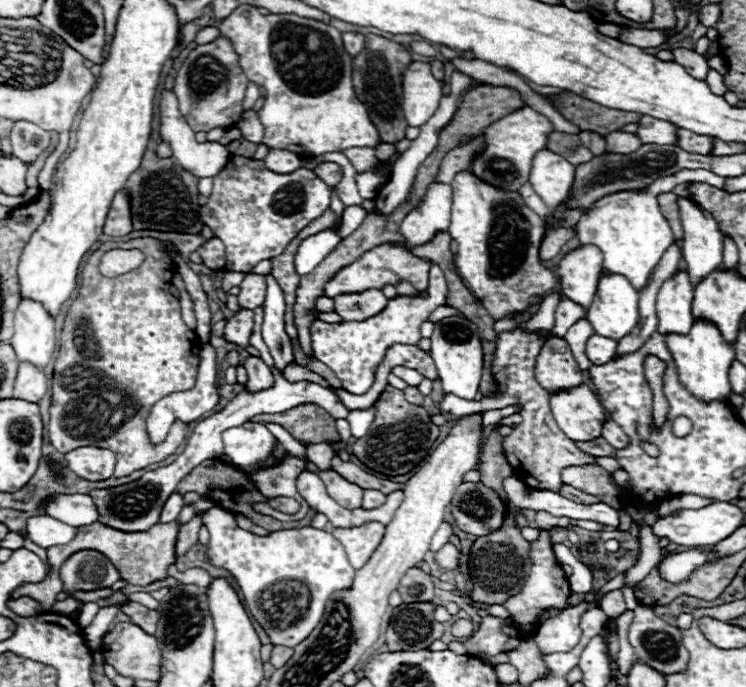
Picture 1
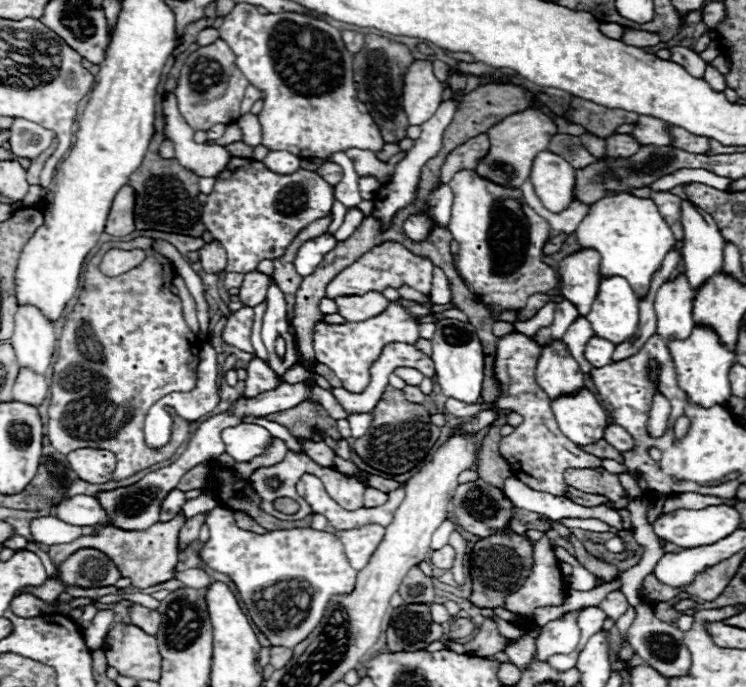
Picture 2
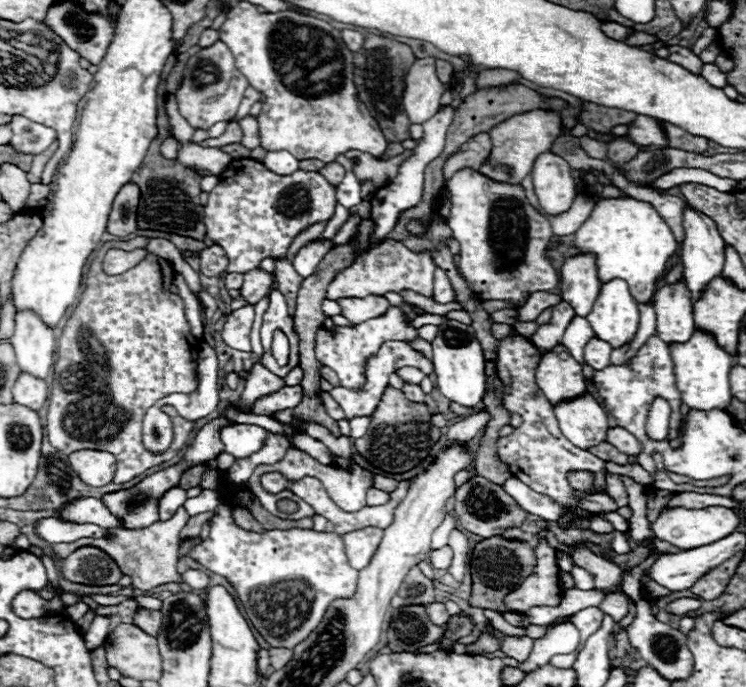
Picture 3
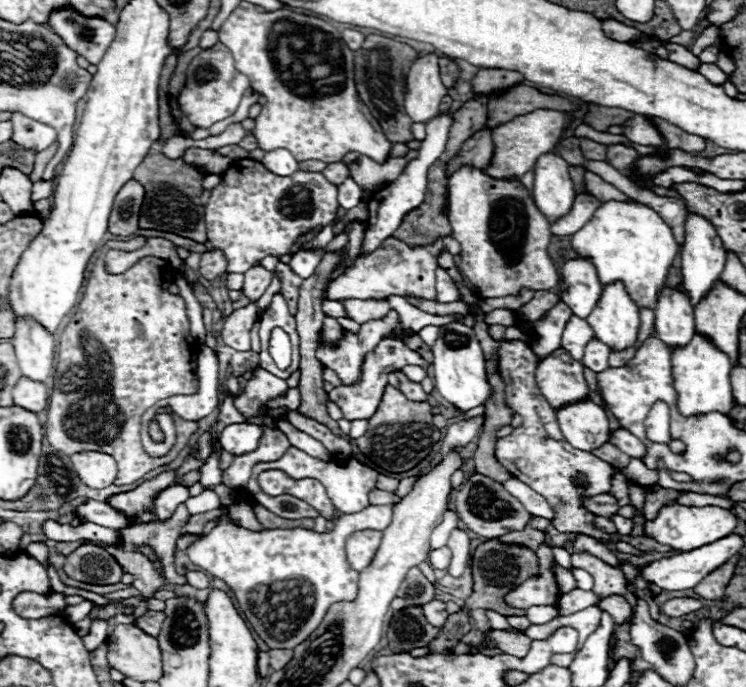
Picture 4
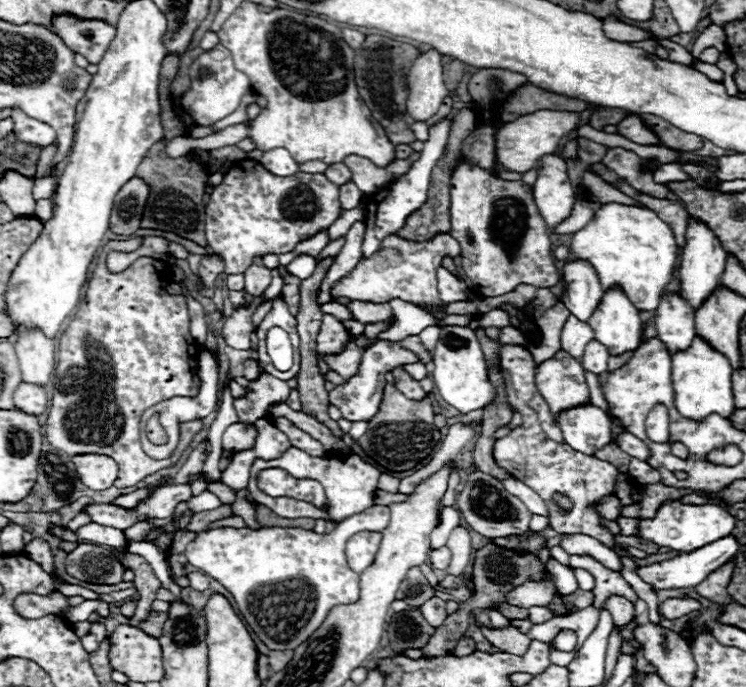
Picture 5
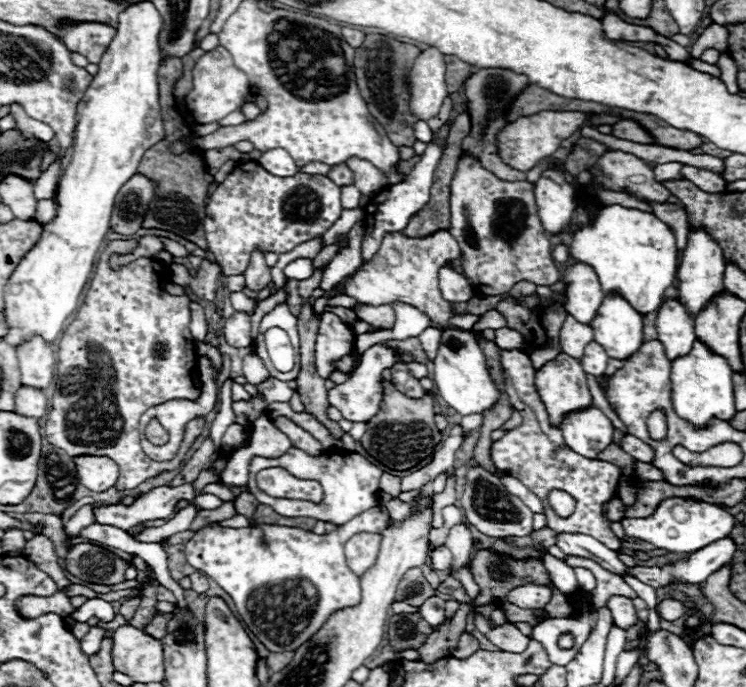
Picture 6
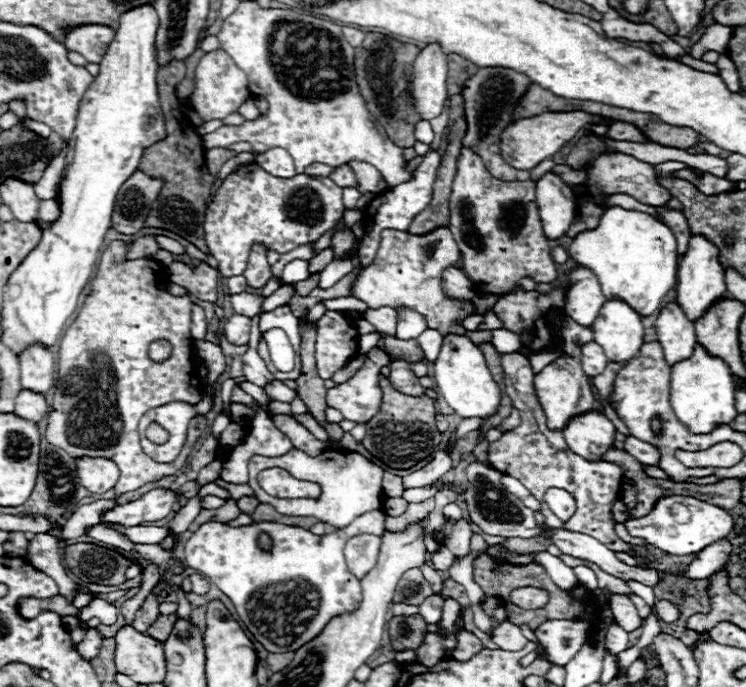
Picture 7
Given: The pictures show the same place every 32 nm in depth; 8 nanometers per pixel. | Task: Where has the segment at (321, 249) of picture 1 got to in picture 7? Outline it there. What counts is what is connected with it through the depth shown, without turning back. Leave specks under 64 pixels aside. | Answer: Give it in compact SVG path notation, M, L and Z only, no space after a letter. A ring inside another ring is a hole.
M292 260L290 264L286 264L284 274L282 274L284 284L300 282L300 280L306 280L306 278L310 278L310 272L308 272L308 260Z

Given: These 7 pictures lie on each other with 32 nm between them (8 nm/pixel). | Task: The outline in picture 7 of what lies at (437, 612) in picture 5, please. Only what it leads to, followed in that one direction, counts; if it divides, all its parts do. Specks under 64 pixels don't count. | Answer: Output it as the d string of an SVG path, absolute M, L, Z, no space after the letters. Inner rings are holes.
M434 594L434 596L426 598L418 608L420 608L422 618L424 618L428 624L438 624L440 618L442 618L442 606L444 606L444 600Z

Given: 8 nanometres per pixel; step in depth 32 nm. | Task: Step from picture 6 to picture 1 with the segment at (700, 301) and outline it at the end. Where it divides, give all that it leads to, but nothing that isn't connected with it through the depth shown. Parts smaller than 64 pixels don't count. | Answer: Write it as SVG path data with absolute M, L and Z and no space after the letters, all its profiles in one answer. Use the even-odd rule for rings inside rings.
M678 196L678 210L680 210L680 220L682 220L682 228L684 228L684 238L680 242L682 248L682 256L686 260L686 270L690 274L692 284L700 282L700 278L708 276L714 268L722 266L722 232L718 222L712 218L710 212L704 212L698 204L694 204L690 198Z

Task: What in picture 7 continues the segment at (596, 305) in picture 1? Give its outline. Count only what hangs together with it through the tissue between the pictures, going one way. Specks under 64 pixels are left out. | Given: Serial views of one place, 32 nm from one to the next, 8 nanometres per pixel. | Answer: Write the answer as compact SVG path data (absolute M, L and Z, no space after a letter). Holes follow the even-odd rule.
M618 298L604 302L592 330L594 342L598 342L604 348L606 358L614 362L628 362L644 344L642 316Z

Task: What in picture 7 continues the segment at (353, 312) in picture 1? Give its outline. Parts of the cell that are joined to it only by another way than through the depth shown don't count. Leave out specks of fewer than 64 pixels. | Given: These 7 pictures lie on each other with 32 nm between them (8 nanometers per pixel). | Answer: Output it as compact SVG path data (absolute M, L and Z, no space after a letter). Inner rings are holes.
M390 306L368 308L360 318L368 320L374 328L378 328L378 332L394 334L394 330L396 330L396 312L390 310Z

